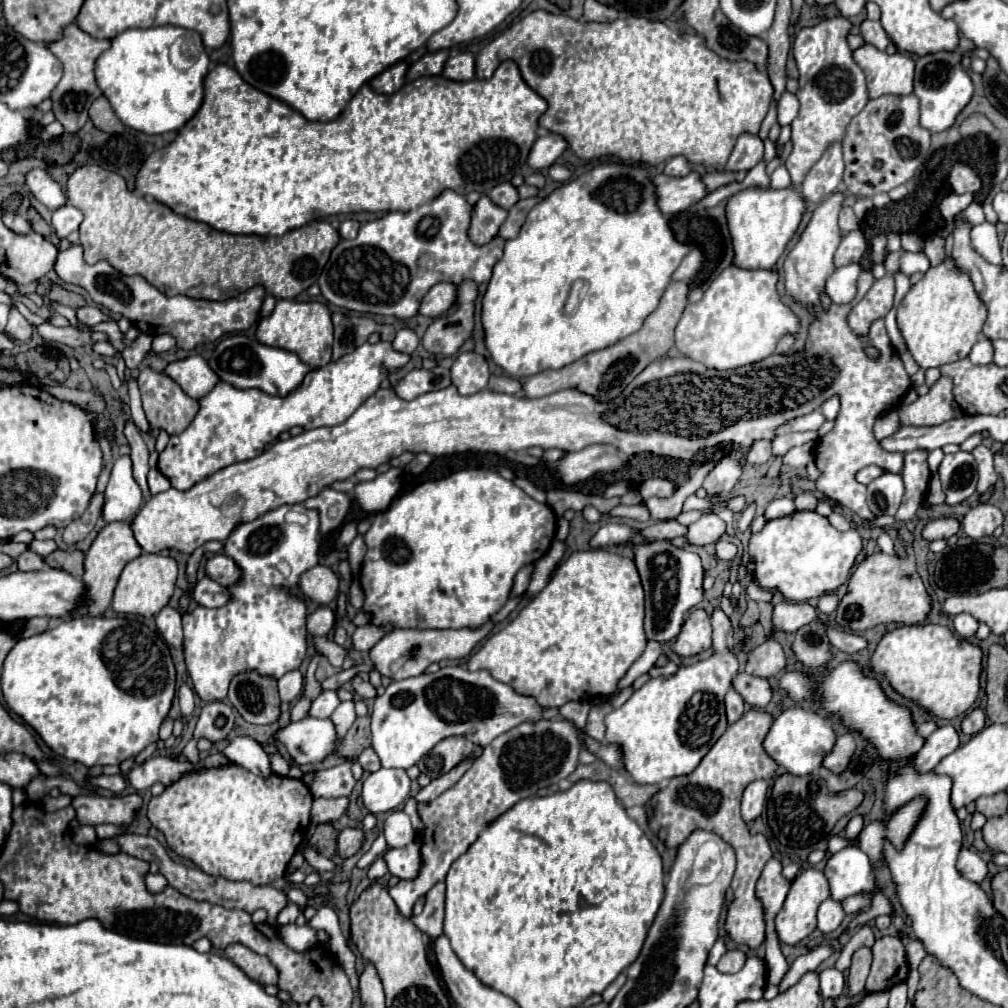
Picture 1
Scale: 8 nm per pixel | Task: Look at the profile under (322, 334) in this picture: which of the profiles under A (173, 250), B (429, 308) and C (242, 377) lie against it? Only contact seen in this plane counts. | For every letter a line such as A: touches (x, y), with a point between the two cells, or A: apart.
A: touches (286, 298)
B: apart
C: touches (286, 350)

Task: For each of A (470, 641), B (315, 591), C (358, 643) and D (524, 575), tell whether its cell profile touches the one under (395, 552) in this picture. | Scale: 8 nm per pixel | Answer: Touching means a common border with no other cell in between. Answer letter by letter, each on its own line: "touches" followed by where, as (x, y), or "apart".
A: touches (441, 629)
B: apart
C: touches (382, 625)
D: touches (515, 576)

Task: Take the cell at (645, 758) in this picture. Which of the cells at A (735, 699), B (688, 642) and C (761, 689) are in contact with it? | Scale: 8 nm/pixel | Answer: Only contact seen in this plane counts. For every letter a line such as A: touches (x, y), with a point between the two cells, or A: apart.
A: touches (724, 705)
B: touches (711, 631)
C: touches (734, 677)

